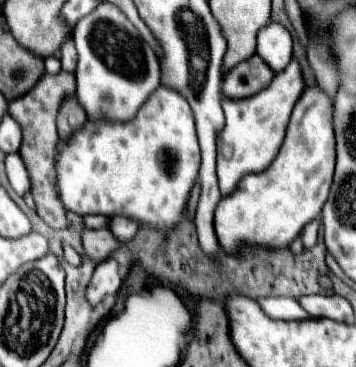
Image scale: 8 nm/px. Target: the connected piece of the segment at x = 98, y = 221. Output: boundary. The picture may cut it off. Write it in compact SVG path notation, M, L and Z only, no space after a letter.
M87 215L87 217L83 217L83 223L89 229L103 229L103 227L107 227L109 217L103 217L103 215Z

